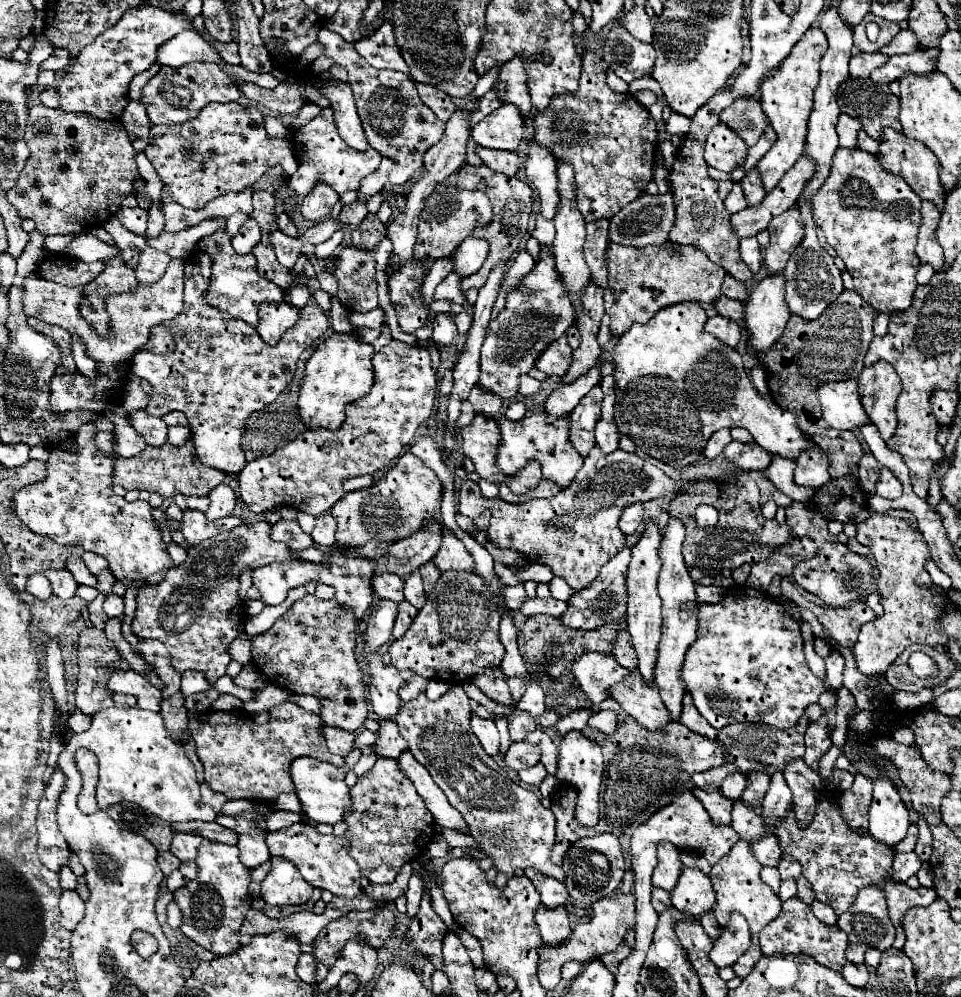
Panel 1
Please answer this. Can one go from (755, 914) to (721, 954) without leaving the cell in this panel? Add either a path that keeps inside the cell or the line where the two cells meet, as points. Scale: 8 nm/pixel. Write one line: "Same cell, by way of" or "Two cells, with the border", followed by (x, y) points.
Two cells, with the border (719, 925), (728, 925), (730, 915), (733, 912), (741, 913), (749, 925), (751, 945), (732, 967)

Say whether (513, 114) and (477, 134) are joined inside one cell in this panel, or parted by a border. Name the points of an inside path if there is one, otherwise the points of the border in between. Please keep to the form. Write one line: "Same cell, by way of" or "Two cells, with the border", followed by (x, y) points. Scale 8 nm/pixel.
Same cell, by way of (510, 117)

